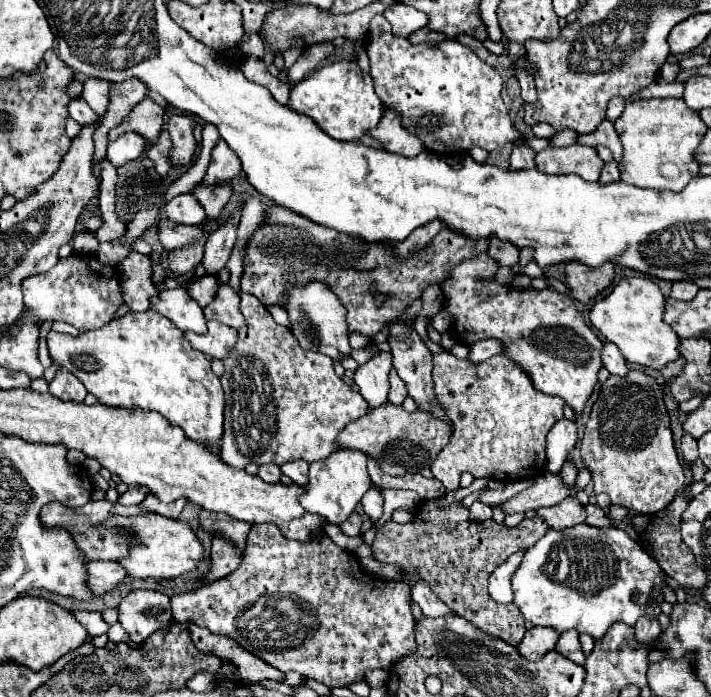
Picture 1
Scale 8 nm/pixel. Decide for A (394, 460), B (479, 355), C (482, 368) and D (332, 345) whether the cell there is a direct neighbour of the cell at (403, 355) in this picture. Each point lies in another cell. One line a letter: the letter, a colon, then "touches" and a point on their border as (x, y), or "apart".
A: touches (432, 415)
B: apart
C: touches (433, 389)
D: apart

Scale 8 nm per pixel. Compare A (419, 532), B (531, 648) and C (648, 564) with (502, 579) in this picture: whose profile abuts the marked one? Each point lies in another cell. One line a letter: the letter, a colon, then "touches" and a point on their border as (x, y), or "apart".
A: touches (492, 572)
B: apart
C: touches (513, 576)

